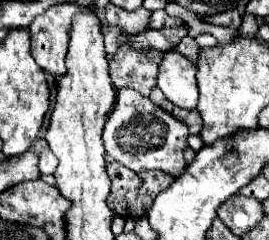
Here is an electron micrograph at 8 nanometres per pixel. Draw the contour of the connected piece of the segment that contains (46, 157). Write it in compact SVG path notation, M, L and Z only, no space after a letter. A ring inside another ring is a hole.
M49 147L41 149L39 151L39 171L47 173L47 175L53 175L55 167L57 167L57 157L53 155L53 151Z

